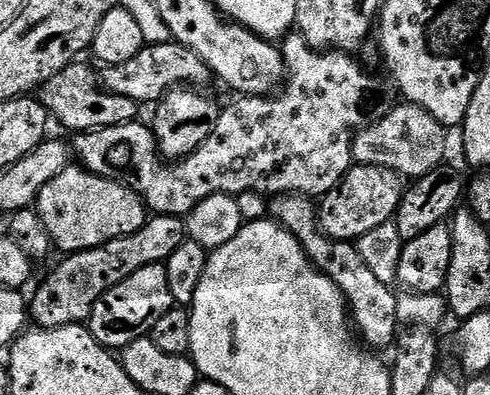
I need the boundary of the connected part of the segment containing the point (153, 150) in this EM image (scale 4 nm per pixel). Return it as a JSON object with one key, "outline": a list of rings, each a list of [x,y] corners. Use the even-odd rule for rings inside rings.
{"outline":[[[293,31],[283,38],[282,52],[286,74],[282,88],[267,97],[241,96],[233,105],[225,104],[220,110],[214,131],[210,131],[210,135],[190,156],[169,163],[156,144],[155,133],[147,124],[140,125],[141,122],[135,120],[125,125],[77,132],[74,153],[80,156],[79,164],[100,177],[128,185],[153,214],[161,217],[187,218],[188,213],[194,211],[198,203],[202,203],[202,199],[223,193],[298,193],[313,199],[323,198],[348,174],[354,164],[352,140],[365,124],[364,116],[368,113],[368,92],[372,89],[372,81],[364,74],[363,67],[352,58],[355,56],[351,52],[313,49],[299,31]]]}

